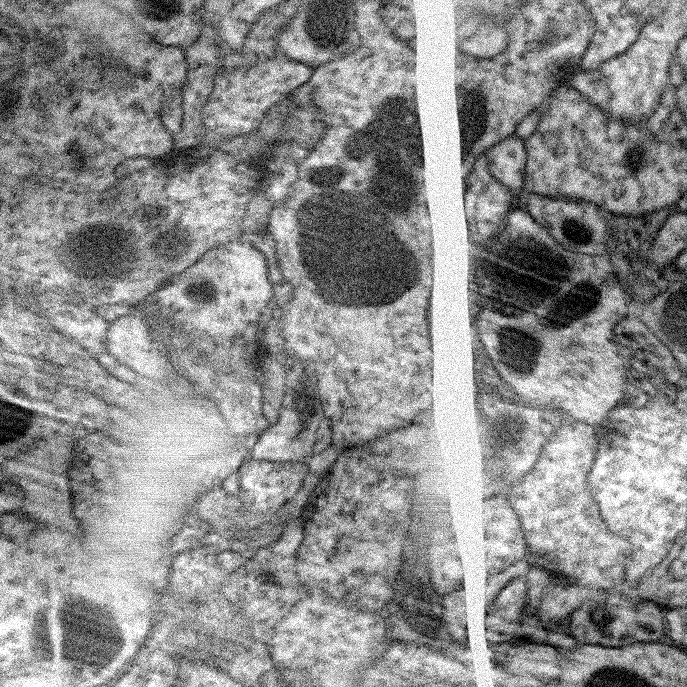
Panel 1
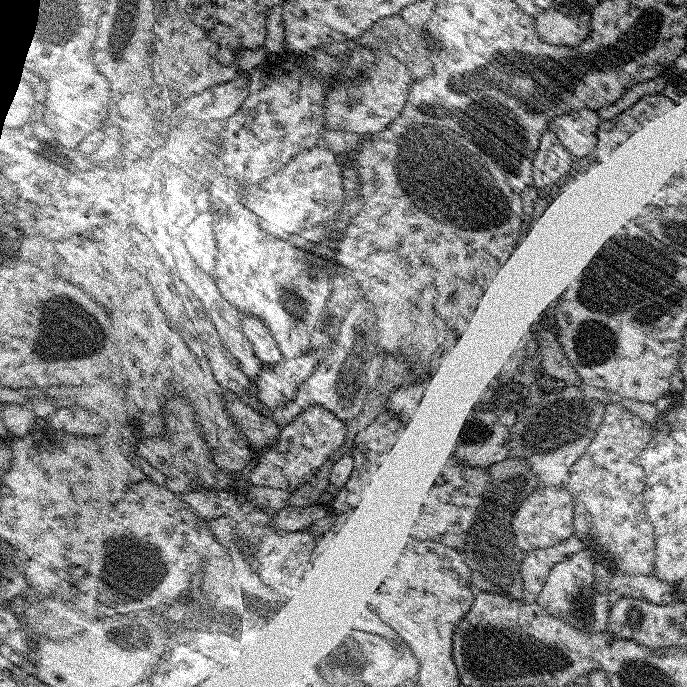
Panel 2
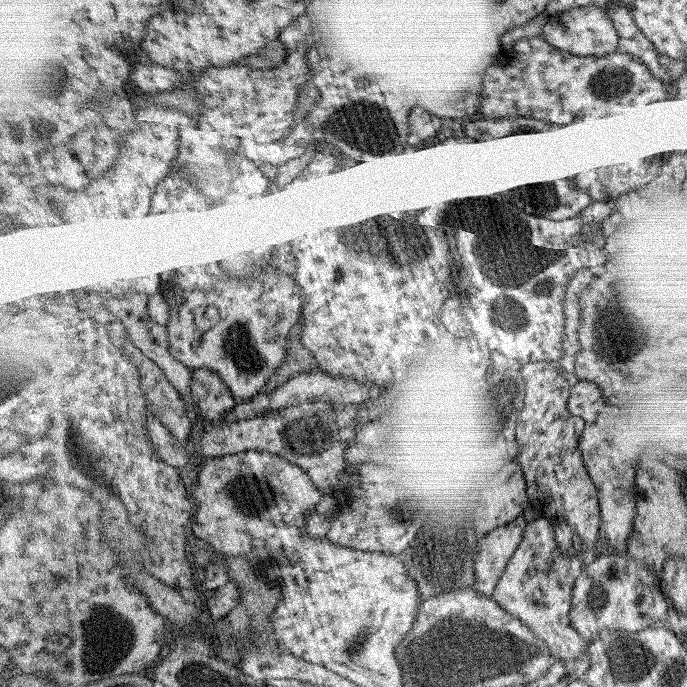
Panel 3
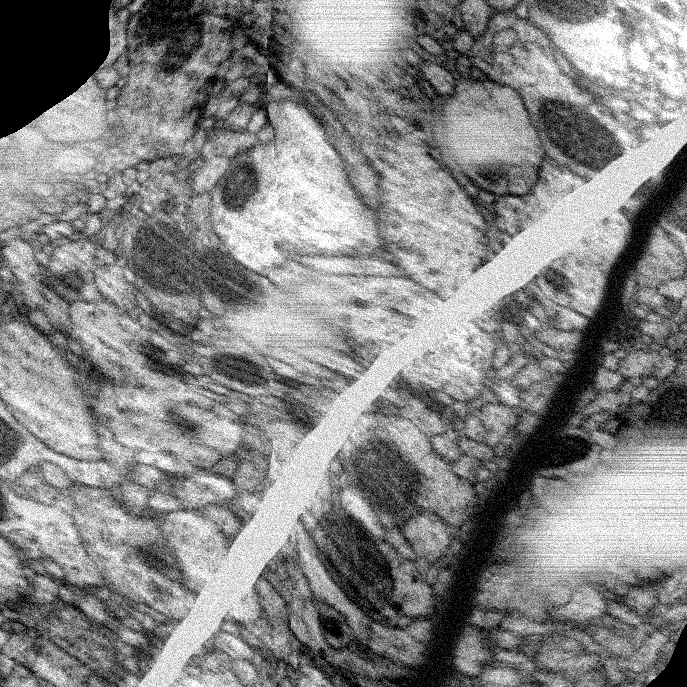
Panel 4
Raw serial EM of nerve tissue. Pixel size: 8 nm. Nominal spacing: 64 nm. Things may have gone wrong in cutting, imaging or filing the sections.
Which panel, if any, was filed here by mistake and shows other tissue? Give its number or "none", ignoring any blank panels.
4

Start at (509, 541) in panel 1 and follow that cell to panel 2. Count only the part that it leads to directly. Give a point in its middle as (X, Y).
(544, 521)

